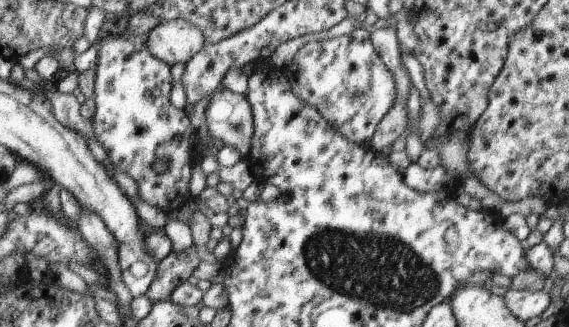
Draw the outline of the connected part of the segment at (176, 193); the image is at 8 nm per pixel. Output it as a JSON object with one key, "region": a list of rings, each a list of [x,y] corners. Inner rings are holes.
{"region":[[[124,32],[121,35],[108,35],[101,39],[100,50],[98,51],[98,57],[95,67],[95,78],[94,78],[94,102],[95,102],[95,113],[91,119],[93,125],[93,133],[95,133],[95,140],[97,143],[103,147],[105,153],[107,153],[107,157],[109,157],[109,161],[123,171],[125,175],[128,175],[137,183],[137,193],[139,193],[139,197],[145,203],[149,205],[155,205],[157,210],[163,211],[172,211],[180,208],[182,205],[185,205],[185,201],[189,199],[191,196],[189,195],[189,176],[191,175],[191,168],[196,161],[196,158],[191,156],[191,149],[189,149],[189,144],[191,144],[191,134],[193,135],[193,131],[190,129],[189,119],[187,118],[187,113],[182,109],[176,109],[169,102],[169,91],[171,91],[171,68],[170,65],[165,65],[163,61],[157,61],[153,55],[149,55],[147,51],[147,47],[145,47],[145,41],[147,41],[146,35],[131,35],[128,32]],[[156,159],[164,159],[167,161],[167,171],[157,174],[153,171],[152,164],[156,161]]]}

